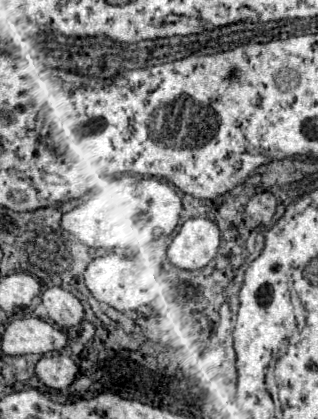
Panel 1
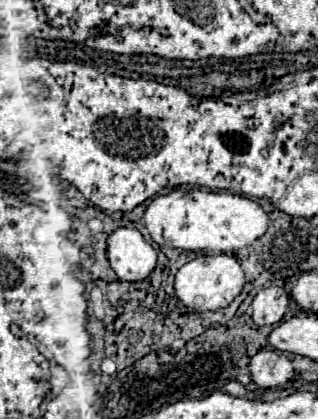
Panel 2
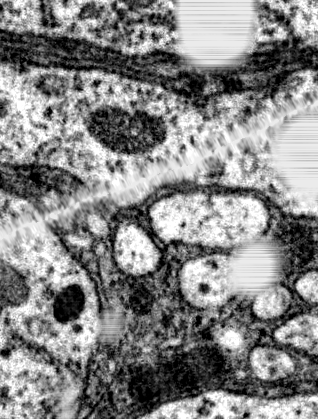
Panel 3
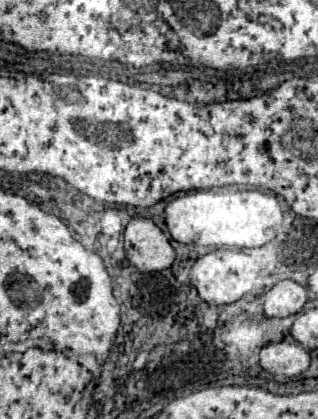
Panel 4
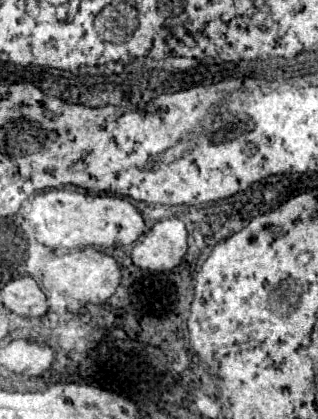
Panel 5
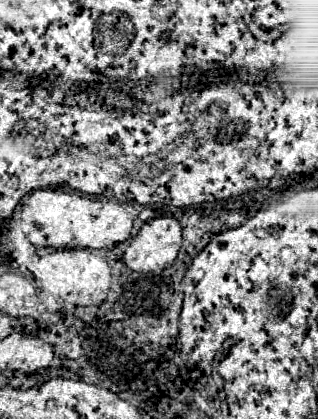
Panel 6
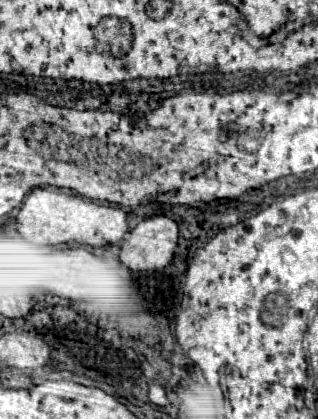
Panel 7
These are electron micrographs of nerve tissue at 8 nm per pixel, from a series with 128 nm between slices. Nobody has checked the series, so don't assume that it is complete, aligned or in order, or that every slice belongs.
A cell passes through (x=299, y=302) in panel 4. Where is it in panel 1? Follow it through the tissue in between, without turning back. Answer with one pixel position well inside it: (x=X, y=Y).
(x=66, y=310)

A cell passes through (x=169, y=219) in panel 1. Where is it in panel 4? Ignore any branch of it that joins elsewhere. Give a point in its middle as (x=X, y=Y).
(x=251, y=219)

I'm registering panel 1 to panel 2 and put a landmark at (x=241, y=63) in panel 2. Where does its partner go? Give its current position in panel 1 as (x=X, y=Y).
(x=74, y=53)

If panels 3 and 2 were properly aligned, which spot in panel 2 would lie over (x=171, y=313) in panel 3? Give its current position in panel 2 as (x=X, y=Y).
(x=177, y=316)

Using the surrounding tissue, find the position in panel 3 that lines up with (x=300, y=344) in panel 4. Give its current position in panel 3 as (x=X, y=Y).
(x=295, y=346)

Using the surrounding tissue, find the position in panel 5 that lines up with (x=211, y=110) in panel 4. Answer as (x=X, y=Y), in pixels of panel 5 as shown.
(x=106, y=110)

